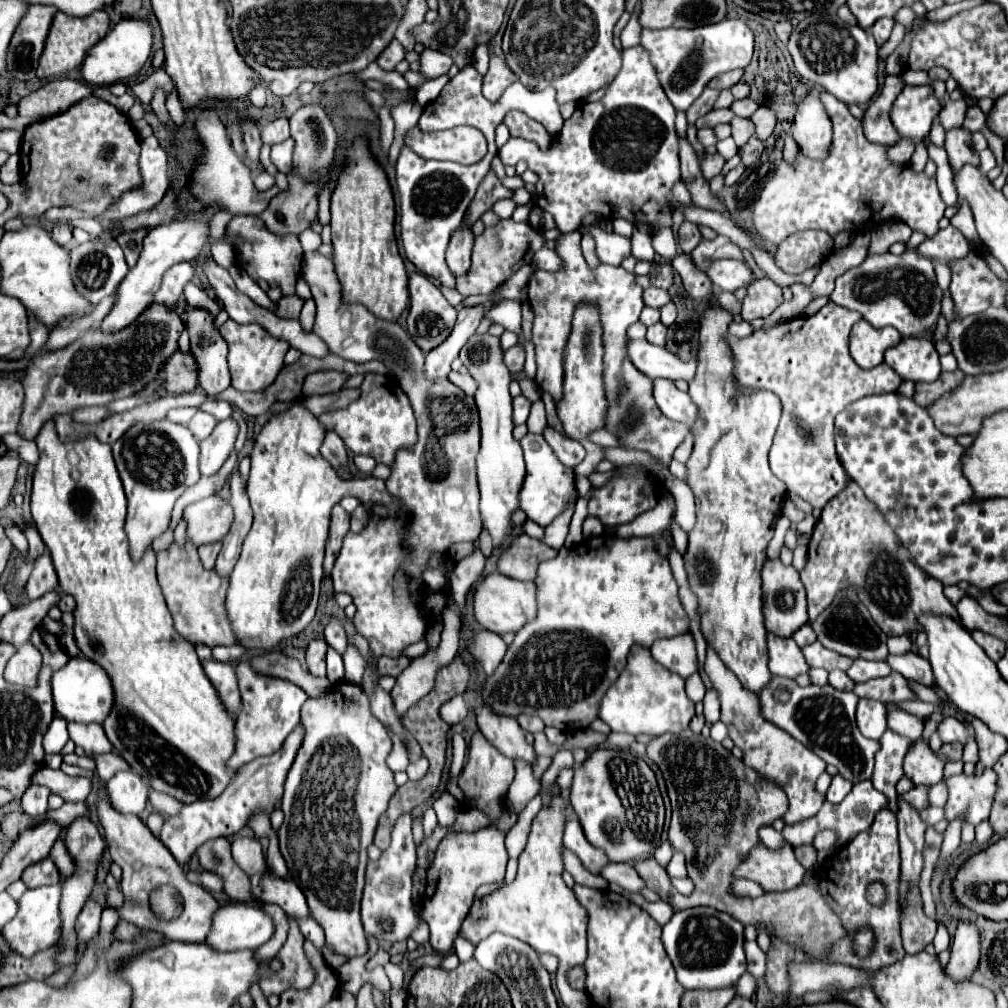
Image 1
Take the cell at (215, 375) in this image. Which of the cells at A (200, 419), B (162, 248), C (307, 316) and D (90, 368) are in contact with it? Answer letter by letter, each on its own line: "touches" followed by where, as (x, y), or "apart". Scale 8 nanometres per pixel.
A: apart
B: apart
C: apart
D: touches (183, 321)

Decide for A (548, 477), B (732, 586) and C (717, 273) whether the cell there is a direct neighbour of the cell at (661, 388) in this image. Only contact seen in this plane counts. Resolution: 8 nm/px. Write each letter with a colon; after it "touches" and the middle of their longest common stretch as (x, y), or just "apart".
A: apart
B: touches (698, 411)
C: apart

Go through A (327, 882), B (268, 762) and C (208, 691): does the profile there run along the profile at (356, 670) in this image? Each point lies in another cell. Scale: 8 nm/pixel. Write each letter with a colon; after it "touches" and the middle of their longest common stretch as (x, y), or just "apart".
A: touches (352, 683)
B: apart
C: apart

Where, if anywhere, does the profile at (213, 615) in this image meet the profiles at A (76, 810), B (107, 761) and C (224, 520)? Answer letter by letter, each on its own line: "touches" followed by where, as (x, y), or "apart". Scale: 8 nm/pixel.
A: apart
B: apart
C: touches (192, 541)

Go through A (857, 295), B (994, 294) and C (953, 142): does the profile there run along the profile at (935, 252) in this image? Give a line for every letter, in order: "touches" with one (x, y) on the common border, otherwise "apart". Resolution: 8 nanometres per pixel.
A: touches (922, 255)
B: touches (962, 258)
C: apart

